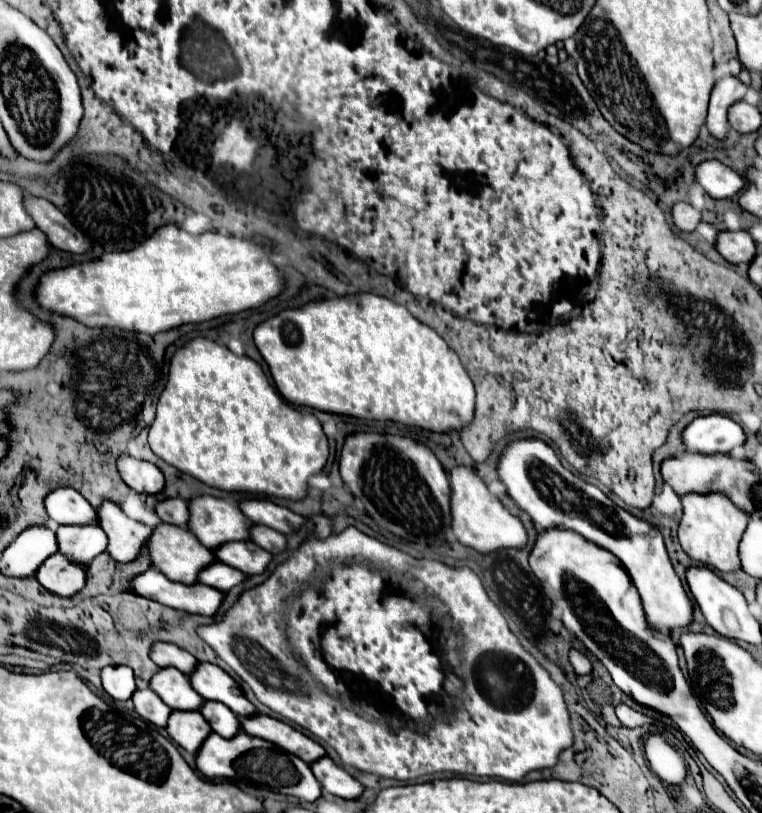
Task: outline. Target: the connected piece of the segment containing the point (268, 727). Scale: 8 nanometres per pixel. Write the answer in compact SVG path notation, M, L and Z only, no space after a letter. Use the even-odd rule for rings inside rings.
M252 714L248 718L240 718L240 722L242 722L244 732L268 740L268 742L280 746L282 750L296 754L298 758L302 758L308 764L326 754L324 748L316 740L308 738L306 734L292 728L290 724L284 724L266 714Z

